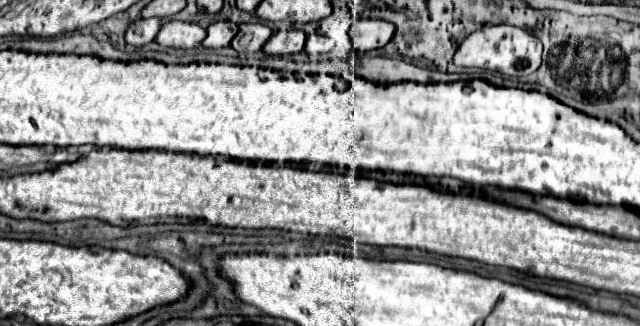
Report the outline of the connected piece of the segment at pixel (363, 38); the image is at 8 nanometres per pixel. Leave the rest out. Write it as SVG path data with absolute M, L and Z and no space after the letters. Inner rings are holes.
M359 19L351 25L351 41L355 51L365 53L371 49L385 47L395 33L395 25L381 19Z

